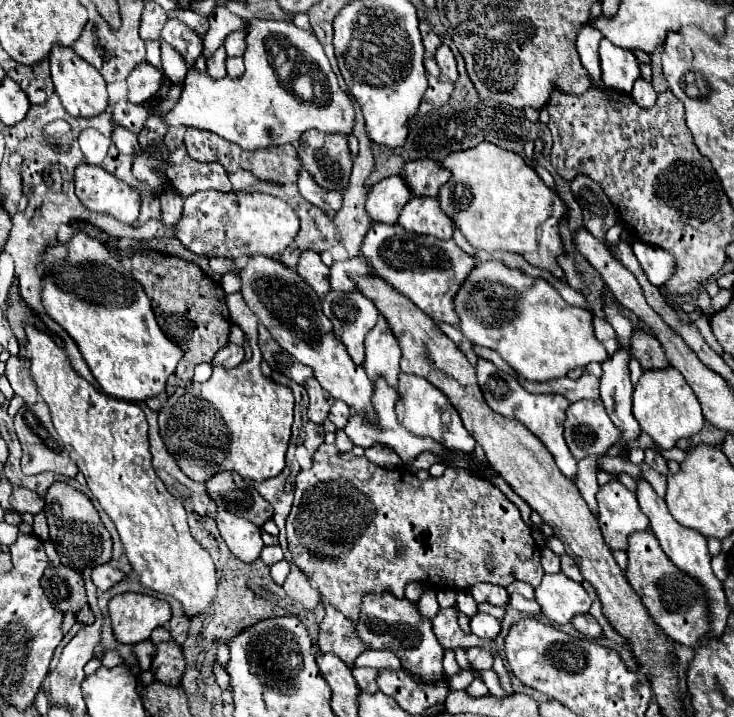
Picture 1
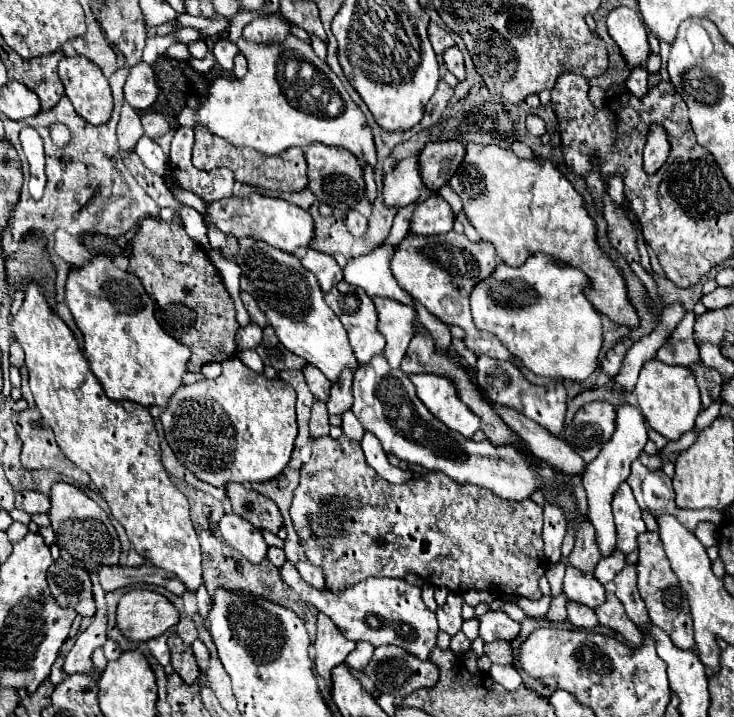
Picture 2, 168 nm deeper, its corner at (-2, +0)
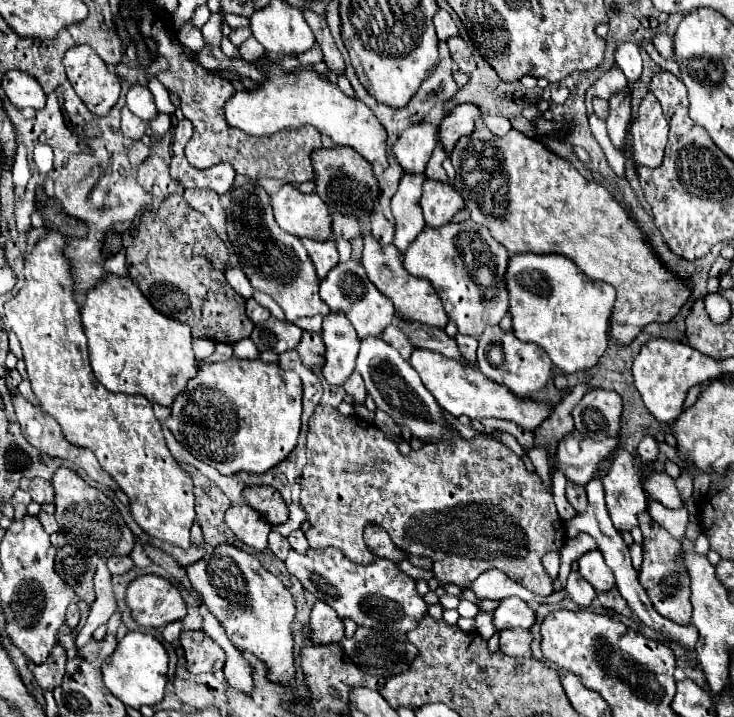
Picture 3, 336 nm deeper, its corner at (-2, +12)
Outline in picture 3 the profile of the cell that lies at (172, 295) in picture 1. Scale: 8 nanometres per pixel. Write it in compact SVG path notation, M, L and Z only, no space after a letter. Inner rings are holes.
M179 194L167 196L159 204L157 214L147 212L141 216L137 234L131 246L127 246L125 250L125 258L127 258L131 280L145 294L151 306L157 312L165 314L167 318L175 318L179 322L189 324L193 338L211 338L215 342L225 342L225 344L235 344L241 338L249 338L255 324L245 314L245 300L225 280L225 270L233 266L229 262L229 252L221 242L219 234L207 222L207 218L201 212L193 210L183 200L183 196Z

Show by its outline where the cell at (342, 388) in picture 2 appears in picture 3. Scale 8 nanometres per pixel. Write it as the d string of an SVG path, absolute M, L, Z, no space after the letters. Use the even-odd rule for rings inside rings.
M329 312L329 316L325 316L323 342L325 364L321 372L329 384L341 386L349 378L349 372L353 372L359 352L359 338L347 316L341 316L341 312Z

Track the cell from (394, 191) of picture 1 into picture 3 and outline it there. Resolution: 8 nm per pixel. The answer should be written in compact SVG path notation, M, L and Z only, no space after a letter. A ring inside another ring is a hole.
M431 122L411 124L395 142L393 152L405 172L419 174L425 170L433 148L439 142L439 128Z

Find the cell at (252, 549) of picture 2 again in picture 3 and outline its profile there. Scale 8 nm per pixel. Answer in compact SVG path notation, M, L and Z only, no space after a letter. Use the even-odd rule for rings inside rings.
M249 504L231 506L225 514L225 522L231 532L247 546L253 546L255 550L267 548L267 534L271 532L271 524Z

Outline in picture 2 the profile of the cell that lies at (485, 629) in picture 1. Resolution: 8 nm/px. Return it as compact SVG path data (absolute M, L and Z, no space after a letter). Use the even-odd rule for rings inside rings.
M489 610L487 614L479 616L479 636L483 638L483 642L513 640L517 638L519 630L521 626L501 610Z

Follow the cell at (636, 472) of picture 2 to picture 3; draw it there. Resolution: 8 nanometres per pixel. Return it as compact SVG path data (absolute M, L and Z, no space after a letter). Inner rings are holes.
M653 476L653 478L647 478L645 480L645 490L651 494L653 500L659 500L663 506L669 506L669 508L679 508L683 502L679 498L679 492L675 488L675 482L671 476Z

